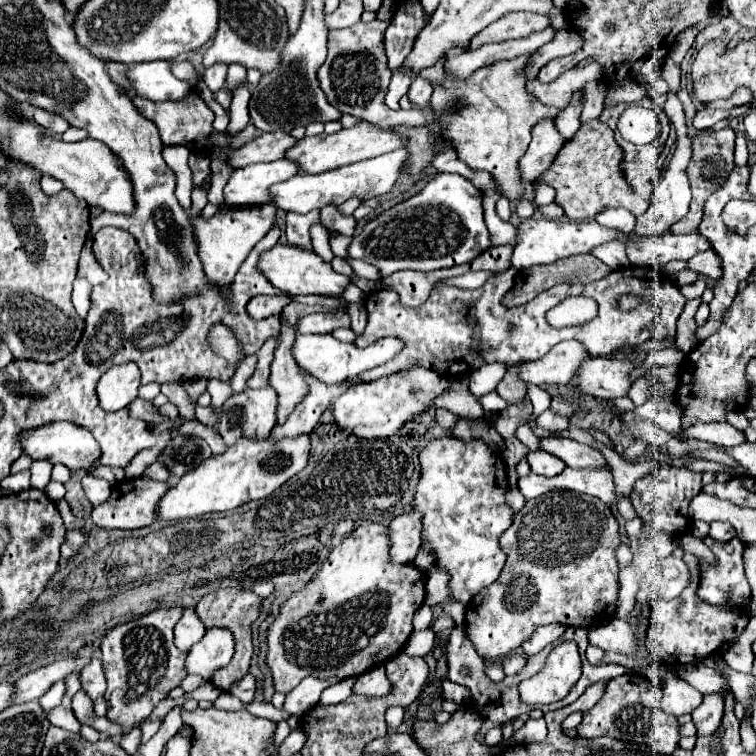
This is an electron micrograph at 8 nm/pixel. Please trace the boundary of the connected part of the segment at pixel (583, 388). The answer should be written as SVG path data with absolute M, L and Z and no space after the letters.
M591 357L579 369L577 389L583 395L595 399L615 399L627 397L633 381L631 371L635 369L629 359L611 359L611 357Z

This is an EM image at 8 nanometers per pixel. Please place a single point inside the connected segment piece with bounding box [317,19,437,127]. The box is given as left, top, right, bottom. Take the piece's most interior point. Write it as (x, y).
(356, 82)

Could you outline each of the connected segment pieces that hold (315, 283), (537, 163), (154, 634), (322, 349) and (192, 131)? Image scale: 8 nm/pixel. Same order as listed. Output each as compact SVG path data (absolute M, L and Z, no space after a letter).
M275 245L269 253L261 257L261 271L269 281L291 295L341 295L345 287L351 283L349 277L335 273L331 263L323 261L315 251L307 251L293 245Z
M553 117L541 119L531 129L531 135L533 139L529 143L529 149L521 159L521 175L525 177L525 181L533 183L545 169L549 169L549 165L553 163L565 141L561 133L555 129Z
M183 607L151 611L145 617L113 627L101 641L101 661L107 677L107 719L125 725L125 733L129 733L137 721L145 719L153 707L187 677L187 653L179 651L173 643L173 627L181 619L181 613Z
M297 335L293 345L293 357L301 369L305 369L309 375L321 379L327 385L355 379L363 371L369 371L373 367L379 367L387 361L391 361L395 355L399 355L405 347L405 341L399 337L383 337L371 343L369 347L357 347L355 343L343 343L335 339L333 335Z
M191 93L185 101L161 101L161 103L151 103L143 97L133 97L133 103L137 105L137 109L157 125L159 133L161 133L161 141L165 145L189 145L195 151L205 151L209 153L211 161L215 163L215 171L213 171L213 181L211 181L211 191L209 191L209 201L211 203L221 203L223 201L223 189L229 181L229 177L233 175L233 167L229 163L229 157L221 157L221 149L223 147L231 147L231 153L241 149L243 145L247 145L249 141L253 141L257 137L257 127L253 123L249 123L243 131L235 133L235 135L225 135L213 129L213 113L209 111L209 107L201 101L199 93Z

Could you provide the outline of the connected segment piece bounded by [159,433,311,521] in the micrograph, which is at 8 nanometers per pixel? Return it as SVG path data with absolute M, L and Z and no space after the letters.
M311 433L281 439L271 435L265 439L241 437L233 447L227 447L225 453L211 455L199 467L187 471L159 501L159 519L201 517L205 513L229 511L243 503L263 499L307 465L309 445Z

